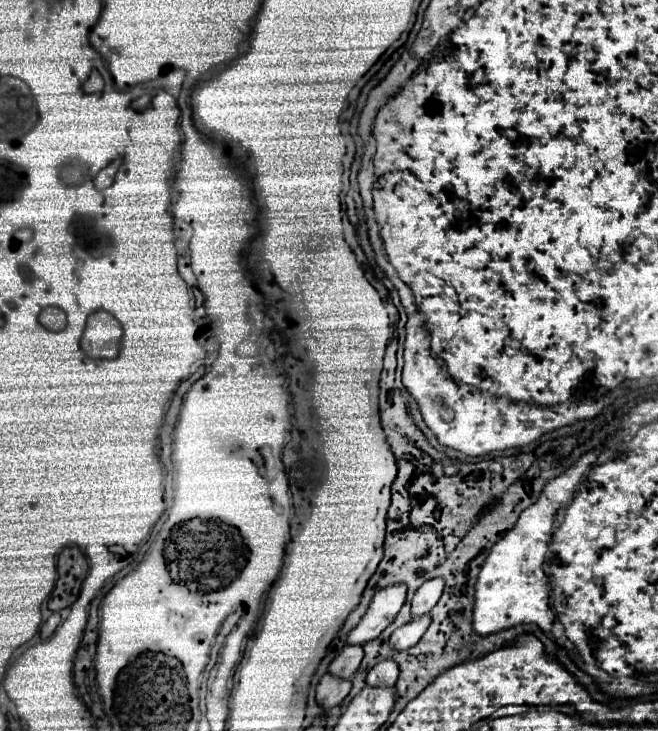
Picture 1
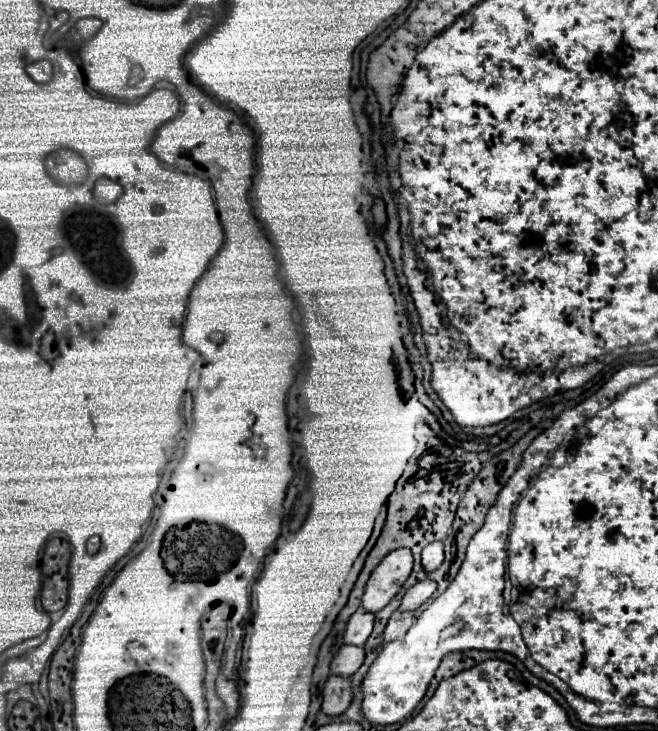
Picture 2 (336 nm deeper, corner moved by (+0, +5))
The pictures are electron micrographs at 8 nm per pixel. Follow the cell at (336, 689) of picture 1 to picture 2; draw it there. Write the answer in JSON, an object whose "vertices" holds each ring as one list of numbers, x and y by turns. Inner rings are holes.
{"vertices":[[344,644,338,654,332,658,330,674,334,676,352,676,364,662,364,650]]}

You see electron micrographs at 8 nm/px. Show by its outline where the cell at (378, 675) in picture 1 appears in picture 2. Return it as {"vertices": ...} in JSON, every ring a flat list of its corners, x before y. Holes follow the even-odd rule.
{"vertices":[[396,610,396,612,392,614,392,618,388,620,386,630,384,630,384,634,382,634,384,644,388,644,388,642,392,642,392,640,398,640,398,638,404,638,406,632,410,630,412,622,414,622,414,616,412,616,410,612,398,612,398,610]]}

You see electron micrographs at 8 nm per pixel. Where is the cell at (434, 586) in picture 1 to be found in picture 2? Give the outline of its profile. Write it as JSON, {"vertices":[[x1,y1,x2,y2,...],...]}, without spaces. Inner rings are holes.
{"vertices":[[432,542,422,550,422,566,426,572,434,572,444,562,444,544]]}

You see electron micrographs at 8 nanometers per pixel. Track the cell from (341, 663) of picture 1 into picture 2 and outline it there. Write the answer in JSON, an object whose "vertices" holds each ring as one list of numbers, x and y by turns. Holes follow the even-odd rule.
{"vertices":[[358,608,352,618,346,624,346,632,344,632,344,644,352,644,352,646,364,646,364,642,368,640,368,636,372,634,372,624,374,624,374,614,364,612,362,608]]}

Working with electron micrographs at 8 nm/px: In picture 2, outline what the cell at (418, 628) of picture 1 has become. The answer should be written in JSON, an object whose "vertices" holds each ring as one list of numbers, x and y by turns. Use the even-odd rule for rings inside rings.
{"vertices":[[434,580,418,582,416,586,412,586,404,594,402,604,400,604,400,612,414,612,414,610,418,610,434,592,436,592,436,582]]}

